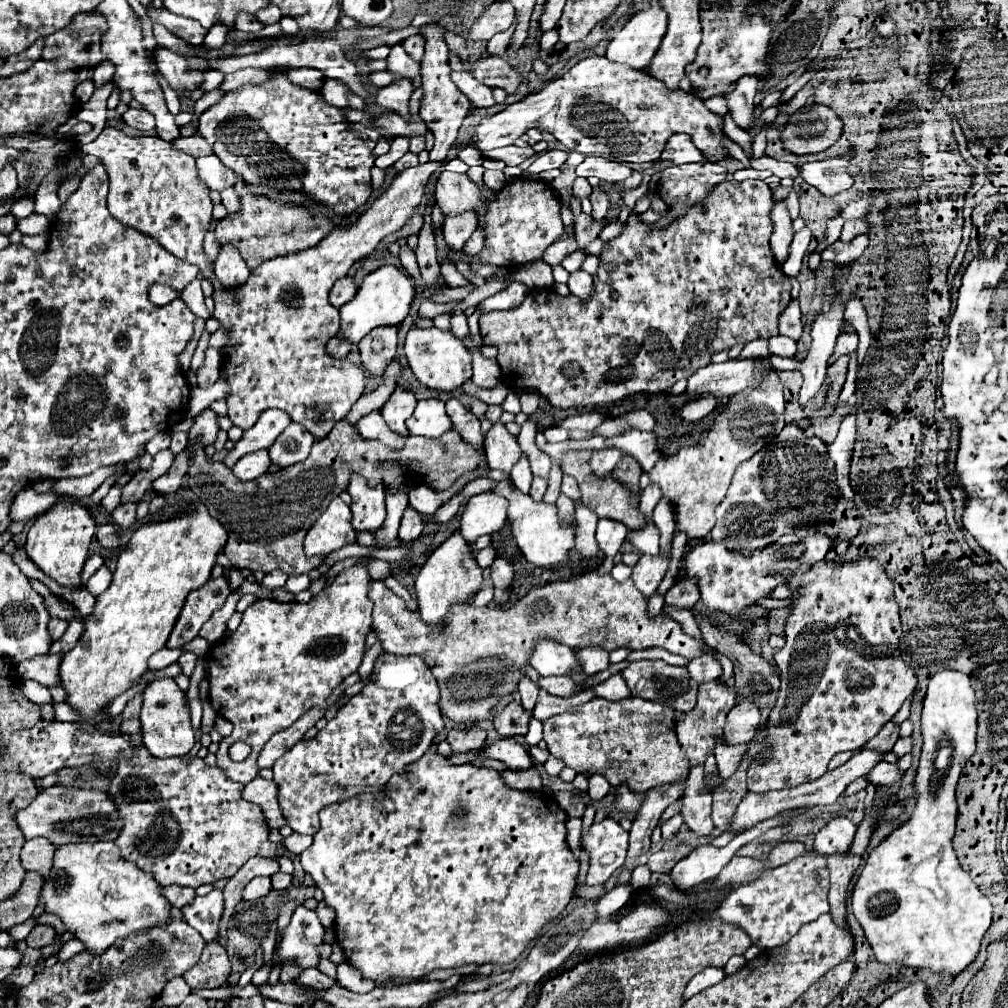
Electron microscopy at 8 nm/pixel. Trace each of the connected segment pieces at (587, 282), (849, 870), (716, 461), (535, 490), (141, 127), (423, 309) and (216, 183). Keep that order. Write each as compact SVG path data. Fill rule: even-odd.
M577 270L577 272L569 274L567 286L569 286L571 294L577 296L577 298L581 298L581 300L589 298L589 294L591 294L593 288L595 288L595 286L593 286L593 276L587 274L587 272L583 272L583 270Z
M833 854L827 856L827 862L831 870L831 890L829 890L831 916L835 924L847 928L847 890L855 876L855 870L861 864L861 858L853 854Z
M771 372L765 376L761 388L745 390L731 398L725 412L715 418L703 446L681 448L675 456L659 458L655 468L649 472L649 478L661 486L663 496L667 496L677 508L677 528L683 530L689 540L705 538L711 532L715 524L715 508L725 498L737 466L749 460L781 432L785 426L783 412L783 386L777 374Z
M535 476L535 478L533 478L533 484L531 484L531 492L529 492L529 496L531 496L533 500L539 502L539 500L543 500L545 490L547 490L547 480Z
M129 108L125 114L123 114L123 120L127 126L139 130L139 132L151 132L155 128L155 120L153 120L153 114L151 112L145 112L145 110L135 110L135 108Z
M423 299L419 307L419 316L423 318L433 319L439 314L449 313L452 308L459 302L460 300L437 304L428 299Z
M199 156L197 158L197 170L199 170L199 178L211 188L211 190L225 190L231 188L237 182L237 176L233 170L229 170L227 166L223 166L223 162L215 156Z

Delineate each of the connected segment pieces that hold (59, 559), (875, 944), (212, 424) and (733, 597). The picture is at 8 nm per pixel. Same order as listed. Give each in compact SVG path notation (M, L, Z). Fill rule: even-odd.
M61 500L47 512L39 514L27 534L27 556L55 582L63 586L79 586L81 570L87 560L87 550L95 534L95 520L85 504L75 500Z
M941 670L931 676L927 696L923 702L923 752L917 768L915 788L917 806L911 818L897 828L887 840L883 840L871 854L855 884L851 896L851 908L855 918L865 930L865 936L875 952L875 958L883 964L903 962L911 968L929 968L933 972L947 972L957 976L977 956L981 940L991 926L991 902L981 894L971 876L961 868L955 850L951 846L957 822L957 798L955 788L965 762L973 756L977 744L977 710L975 690L969 676L957 670Z
M205 410L201 412L197 418L195 418L195 424L193 428L189 430L189 436L197 438L203 446L209 446L215 442L217 438L217 432L219 432L219 426L217 426L217 414L213 410Z
M815 534L807 538L797 538L797 536L783 536L779 542L767 546L765 550L753 552L753 556L743 556L737 552L725 550L723 544L717 544L713 540L705 540L699 546L693 546L685 554L685 576L687 578L697 578L699 580L699 592L701 592L701 602L707 606L711 612L723 612L729 616L737 616L749 606L753 606L759 598L767 598L775 586L783 584L783 576L773 576L767 572L781 572L781 570L795 570L797 566L805 564L817 564L825 560L827 552L831 550L831 540L827 534Z

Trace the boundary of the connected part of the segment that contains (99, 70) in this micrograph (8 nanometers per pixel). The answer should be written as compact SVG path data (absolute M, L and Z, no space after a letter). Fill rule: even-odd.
M111 62L99 64L97 68L93 68L93 84L95 88L101 88L109 82L113 82L113 74L115 74L115 66Z

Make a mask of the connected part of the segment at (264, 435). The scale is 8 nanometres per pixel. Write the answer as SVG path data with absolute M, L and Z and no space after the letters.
M265 410L261 414L261 418L257 420L257 424L249 430L245 430L243 438L239 442L235 442L235 448L225 456L223 464L227 468L233 468L233 464L243 458L245 454L251 454L255 450L263 450L269 448L275 438L291 424L291 420L287 418L287 414L283 410Z

